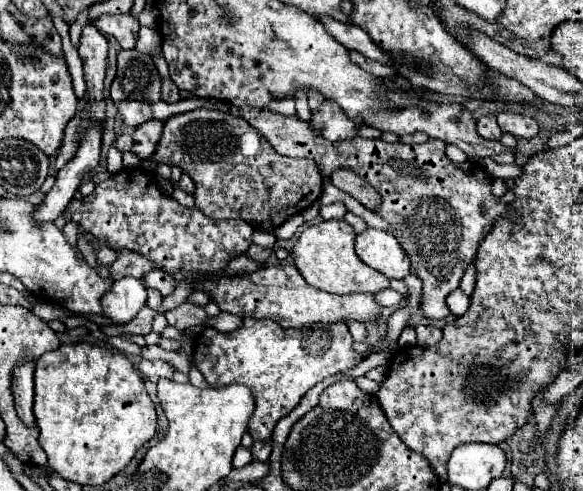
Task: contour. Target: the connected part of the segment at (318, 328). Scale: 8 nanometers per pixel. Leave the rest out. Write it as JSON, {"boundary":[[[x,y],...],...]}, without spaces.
{"boundary":[[[243,317],[243,325],[231,333],[221,333],[211,327],[203,329],[193,345],[193,363],[211,387],[217,389],[229,383],[241,383],[251,389],[255,413],[247,427],[255,441],[271,439],[275,423],[289,415],[313,385],[355,367],[359,361],[345,321],[281,329],[281,325],[269,319]]]}

